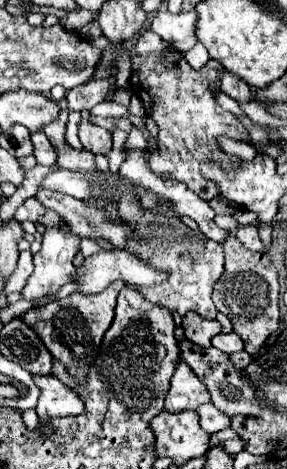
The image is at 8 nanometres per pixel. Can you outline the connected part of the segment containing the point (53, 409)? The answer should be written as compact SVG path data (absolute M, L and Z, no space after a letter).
M35 376L35 382L41 390L41 398L35 408L41 421L47 421L61 414L78 416L84 412L84 404L79 396L59 384L55 376Z

